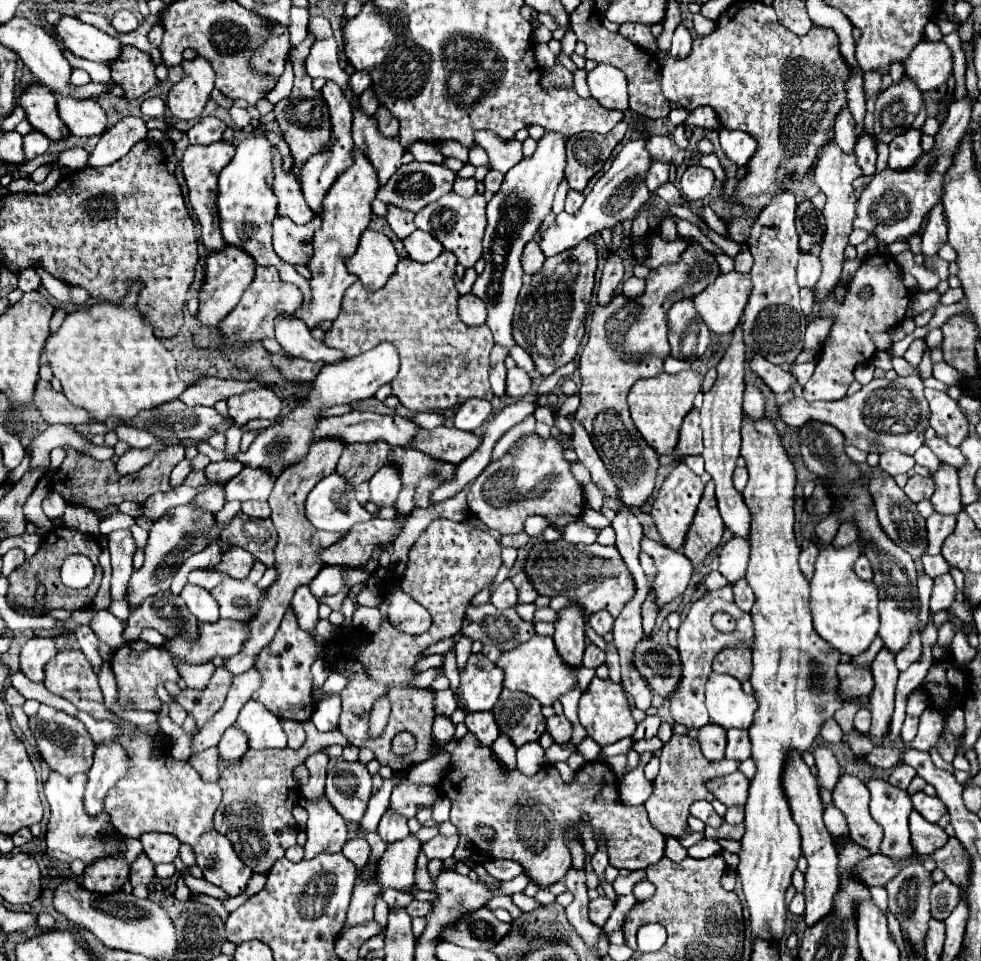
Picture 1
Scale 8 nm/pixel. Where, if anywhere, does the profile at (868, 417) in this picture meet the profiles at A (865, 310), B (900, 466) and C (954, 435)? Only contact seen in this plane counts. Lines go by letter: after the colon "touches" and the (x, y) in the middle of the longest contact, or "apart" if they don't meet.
A: touches (822, 399)
B: touches (898, 450)
C: touches (928, 406)

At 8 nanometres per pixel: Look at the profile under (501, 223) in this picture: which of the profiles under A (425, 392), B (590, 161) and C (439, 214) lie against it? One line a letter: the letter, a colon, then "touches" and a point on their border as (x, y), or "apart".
A: touches (491, 333)
B: touches (565, 158)
C: touches (484, 230)

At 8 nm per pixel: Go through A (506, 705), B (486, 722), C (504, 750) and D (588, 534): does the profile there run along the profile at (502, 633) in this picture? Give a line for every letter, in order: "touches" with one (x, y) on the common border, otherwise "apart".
A: apart
B: apart
C: apart
D: apart

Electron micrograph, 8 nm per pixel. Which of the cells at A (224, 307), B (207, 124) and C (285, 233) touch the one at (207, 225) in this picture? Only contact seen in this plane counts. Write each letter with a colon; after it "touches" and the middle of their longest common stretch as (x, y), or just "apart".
A: touches (218, 251)
B: touches (206, 145)
C: apart

